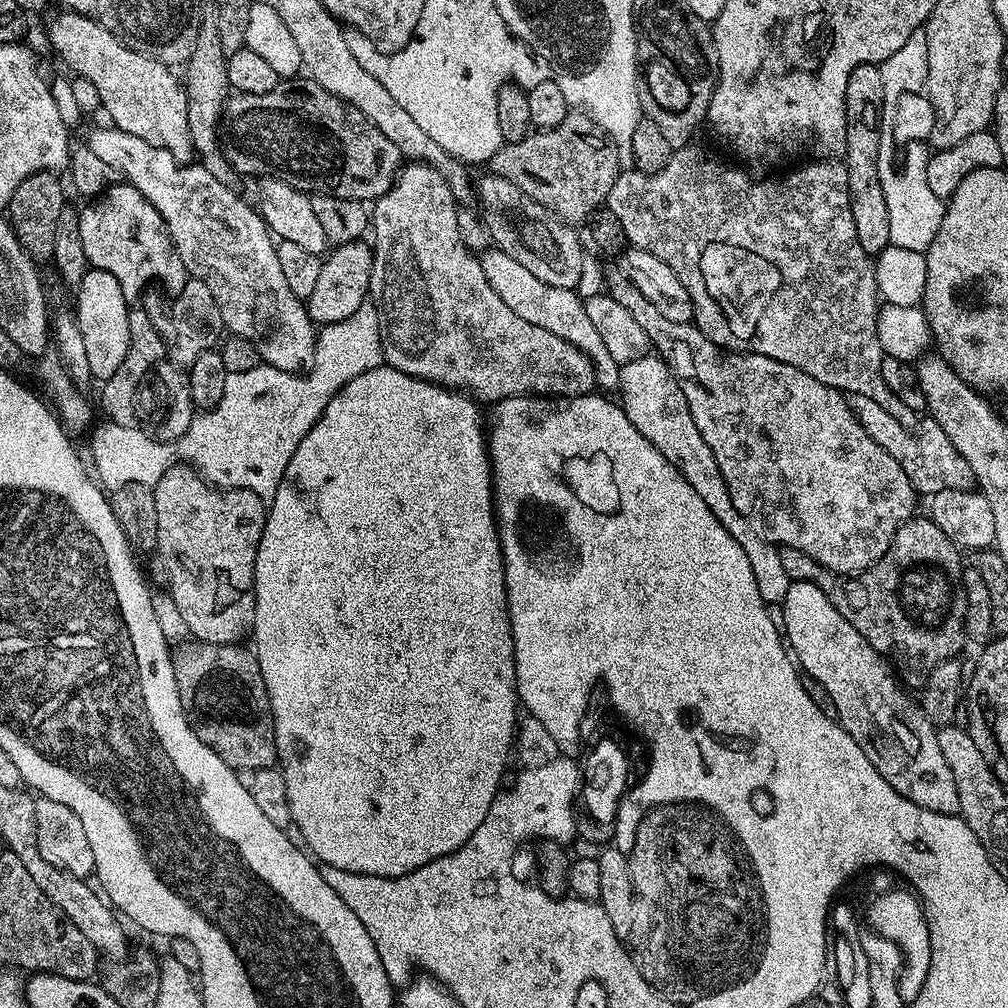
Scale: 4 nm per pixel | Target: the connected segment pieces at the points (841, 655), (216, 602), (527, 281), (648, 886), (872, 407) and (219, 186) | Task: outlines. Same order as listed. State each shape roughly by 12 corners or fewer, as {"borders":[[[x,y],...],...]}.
{"borders":[[[814,582],[786,590],[803,675],[910,802],[960,811],[937,729]],[[188,466],[154,485],[189,633],[254,626],[265,501]],[[497,248],[487,281],[518,318],[582,349],[597,387],[615,391],[620,365],[575,289],[539,281]],[[662,804],[599,853],[604,905],[673,1005],[756,956],[728,826]],[[849,392],[866,432],[906,470],[921,497],[973,487],[946,430],[916,431],[866,394]],[[115,126],[86,145],[162,214],[224,328],[303,373],[317,329],[259,211]]]}

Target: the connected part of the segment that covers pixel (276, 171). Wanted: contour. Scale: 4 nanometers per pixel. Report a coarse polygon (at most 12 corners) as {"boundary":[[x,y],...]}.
{"boundary":[[322,86],[229,95],[241,177],[375,202],[398,146]]}

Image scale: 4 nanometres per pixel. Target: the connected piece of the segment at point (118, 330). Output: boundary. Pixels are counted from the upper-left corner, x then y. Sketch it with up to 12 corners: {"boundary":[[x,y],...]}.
{"boundary":[[89,267],[74,294],[92,379],[118,374],[130,306],[114,274]]}

